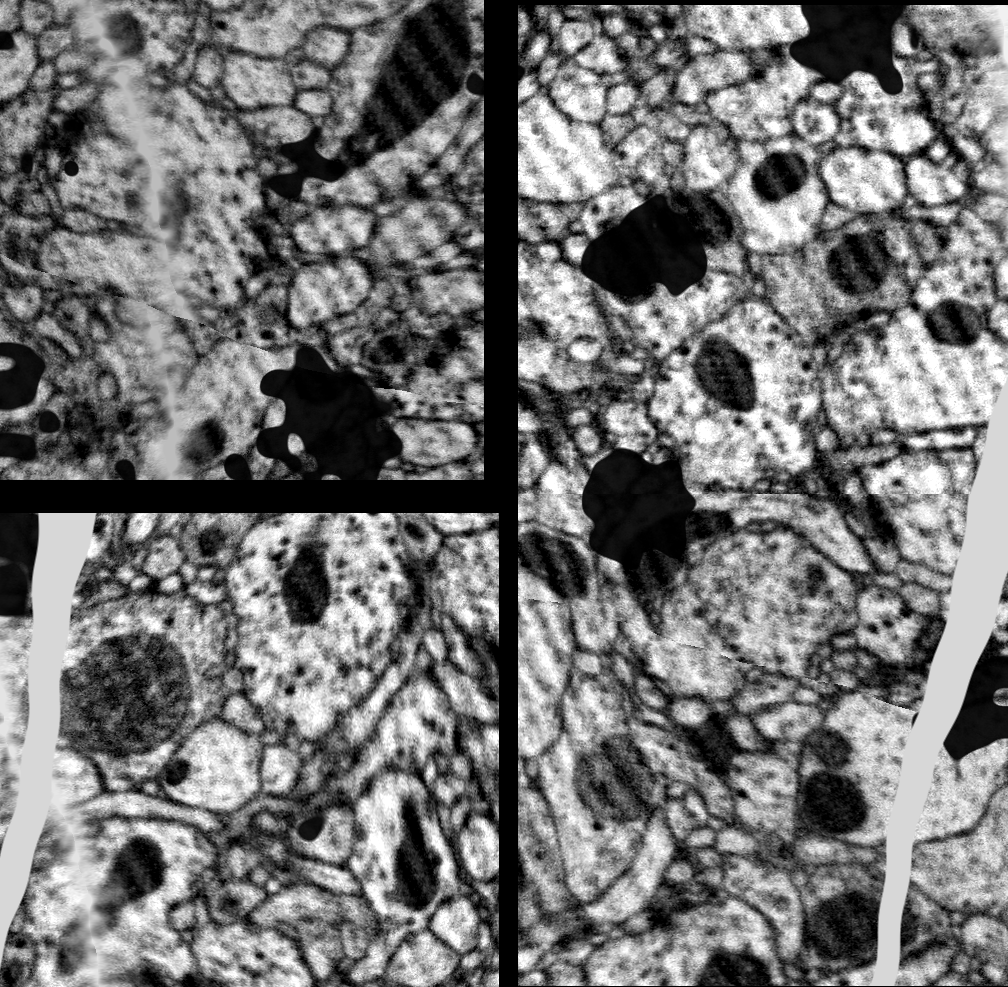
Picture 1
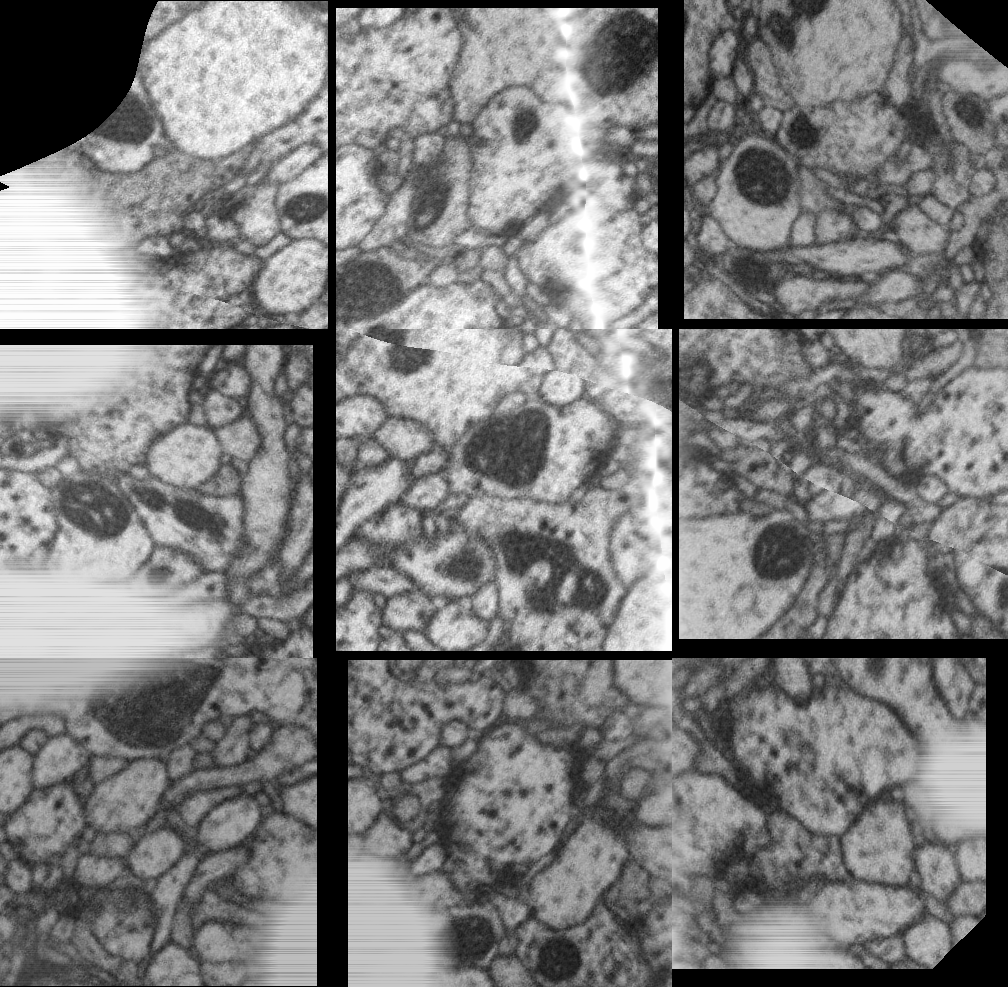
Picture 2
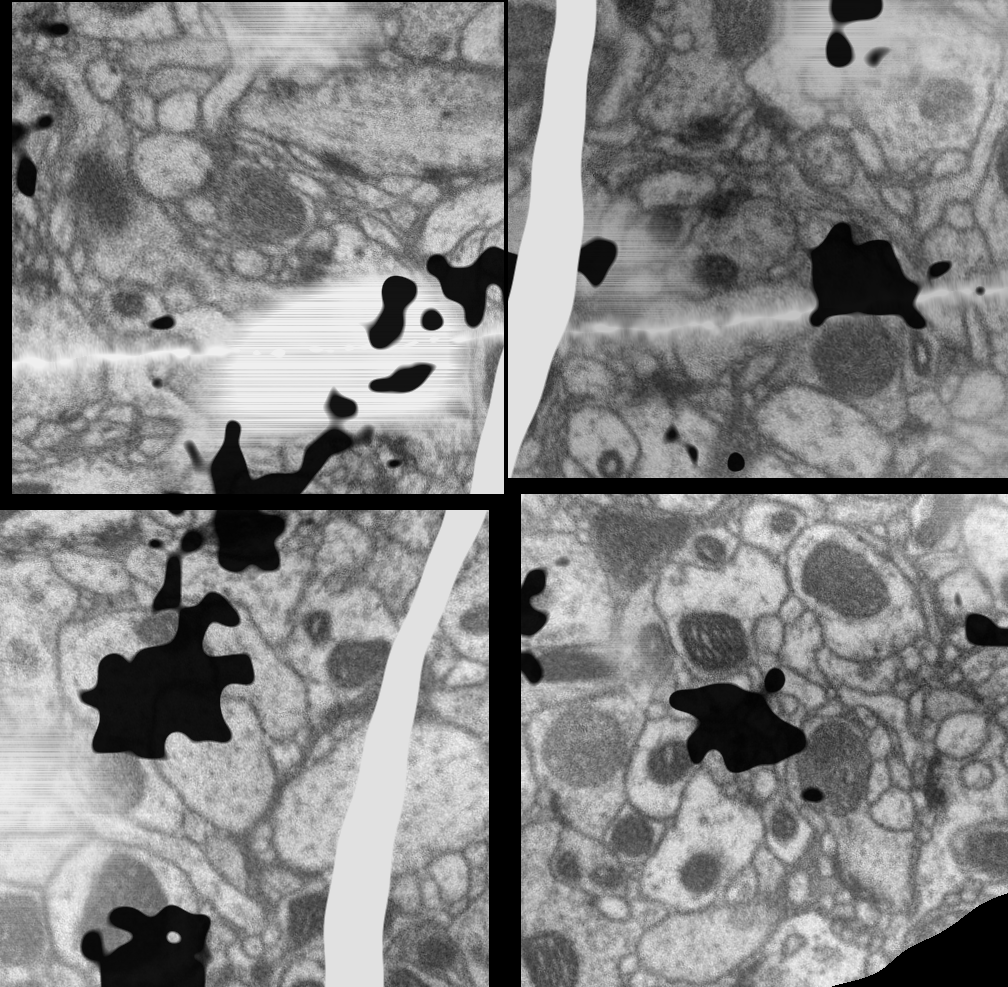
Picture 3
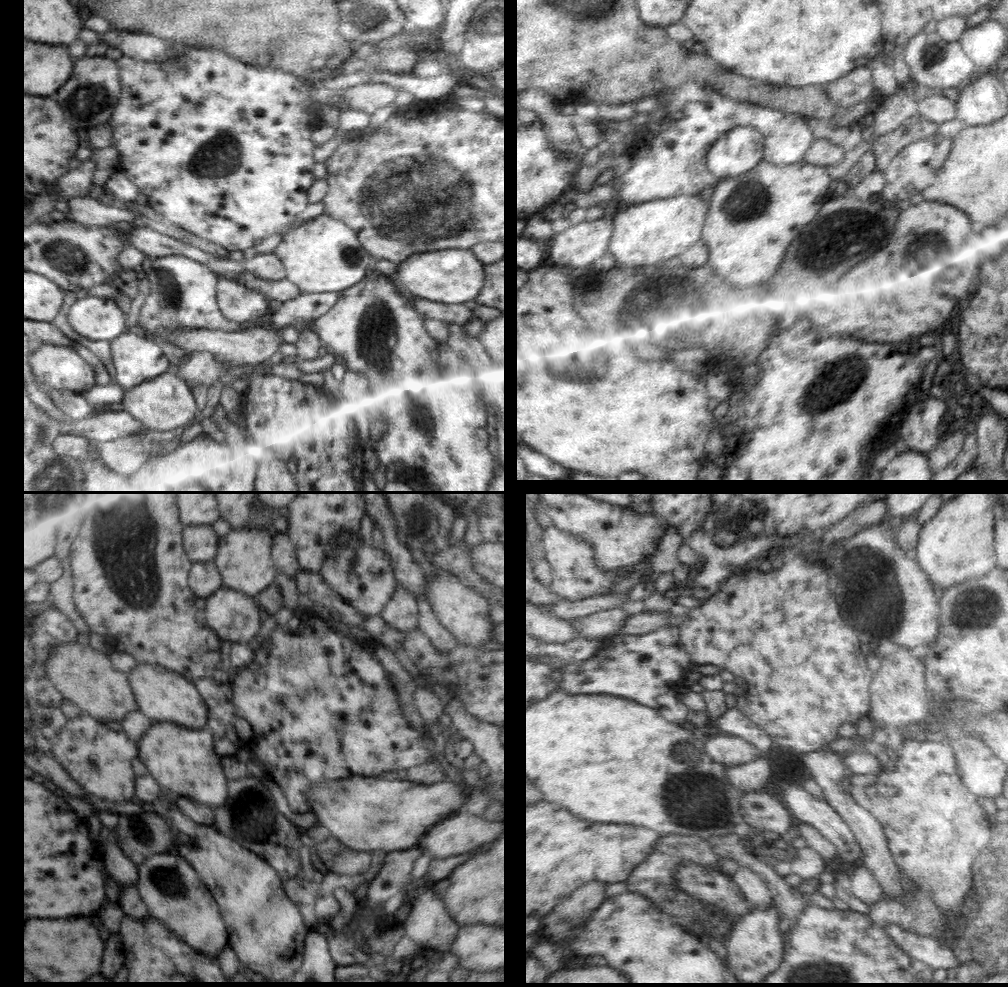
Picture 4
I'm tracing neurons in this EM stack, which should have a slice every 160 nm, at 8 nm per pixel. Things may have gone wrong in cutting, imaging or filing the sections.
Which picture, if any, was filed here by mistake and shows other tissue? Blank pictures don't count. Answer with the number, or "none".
3

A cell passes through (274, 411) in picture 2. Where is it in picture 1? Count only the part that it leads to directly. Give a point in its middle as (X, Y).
(932, 185)

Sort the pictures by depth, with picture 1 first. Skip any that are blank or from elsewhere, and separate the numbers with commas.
1, 4, 2

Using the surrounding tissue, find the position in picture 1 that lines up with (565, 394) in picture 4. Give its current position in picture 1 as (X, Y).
(947, 357)

